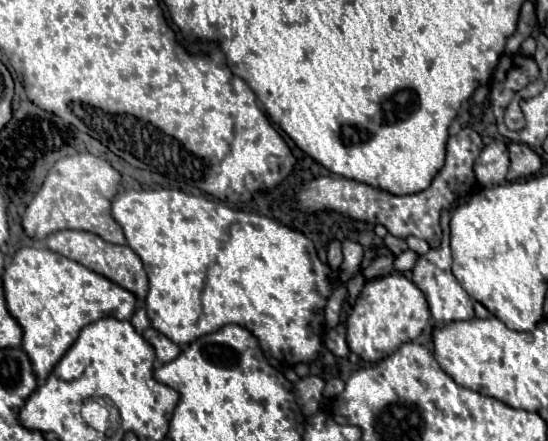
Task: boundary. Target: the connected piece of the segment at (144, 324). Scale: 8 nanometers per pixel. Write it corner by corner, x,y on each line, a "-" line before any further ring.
139,306
136,310
142,311
136,311
130,321
134,328
136,329
136,331
138,333
142,333
144,329
149,327
150,321
144,308

